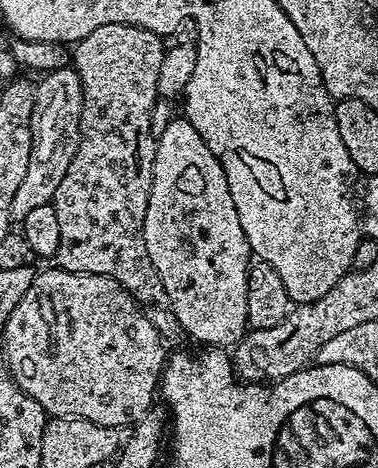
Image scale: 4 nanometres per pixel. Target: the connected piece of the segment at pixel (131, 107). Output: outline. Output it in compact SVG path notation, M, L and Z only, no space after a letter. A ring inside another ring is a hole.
M111 23L95 27L91 35L76 42L71 53L72 68L77 70L81 84L83 107L79 131L79 147L67 175L55 187L51 204L59 219L59 247L55 265L72 273L94 273L115 279L131 294L145 316L162 338L169 339L179 333L177 316L169 307L169 296L159 279L159 271L147 255L145 242L145 216L153 182L153 160L157 150L157 138L151 135L151 113L159 94L156 83L159 67L167 48L162 34L152 33L138 25Z

